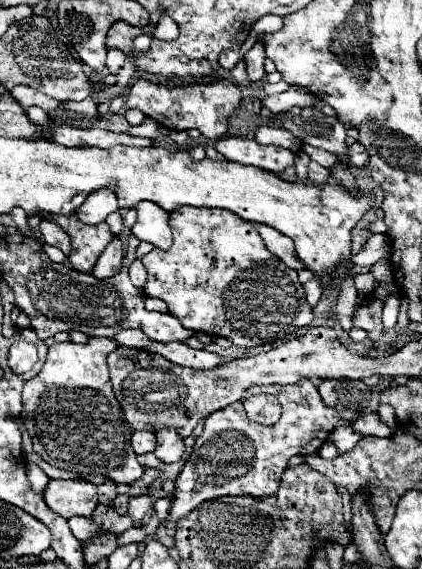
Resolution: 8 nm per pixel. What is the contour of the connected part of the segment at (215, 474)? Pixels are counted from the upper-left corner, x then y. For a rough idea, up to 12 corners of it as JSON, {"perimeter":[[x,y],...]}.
{"perimeter":[[309,379],[275,395],[277,425],[231,403],[205,419],[175,481],[169,521],[205,499],[273,497],[293,455],[341,415]]}

